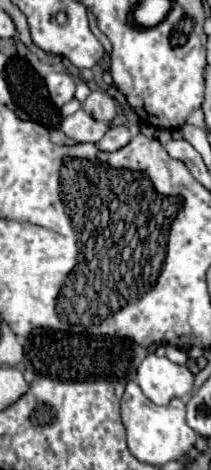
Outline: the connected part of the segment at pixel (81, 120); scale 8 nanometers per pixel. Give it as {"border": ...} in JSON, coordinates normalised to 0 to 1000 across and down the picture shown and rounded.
{"border":[[[365,234],[355,243],[318,247],[289,264],[299,281],[346,294],[355,302],[441,302],[460,306],[498,281],[517,277],[517,268],[498,260],[460,260],[441,255],[422,243],[403,243],[393,234]]]}

